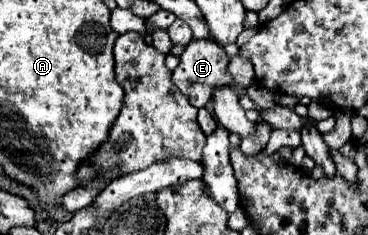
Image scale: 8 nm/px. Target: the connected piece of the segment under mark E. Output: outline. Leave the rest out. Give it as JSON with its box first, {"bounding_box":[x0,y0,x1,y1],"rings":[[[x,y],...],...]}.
{"bounding_box":[173,38,231,108],"rings":[[[193,38],[187,44],[185,52],[181,54],[179,66],[173,70],[173,84],[189,98],[189,102],[195,108],[201,108],[211,100],[213,88],[217,88],[217,84],[231,84],[227,64],[229,64],[229,58],[227,58],[225,50],[219,48],[219,44],[215,44],[213,40],[197,40],[197,38]]]}

